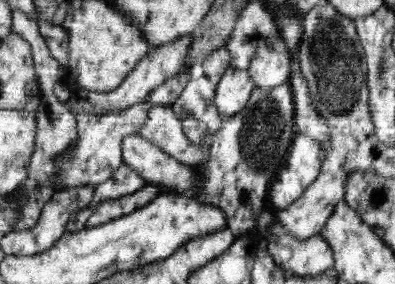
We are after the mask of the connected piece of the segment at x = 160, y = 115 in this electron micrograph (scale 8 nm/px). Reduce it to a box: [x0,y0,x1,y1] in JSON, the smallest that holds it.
[139,105,209,166]

